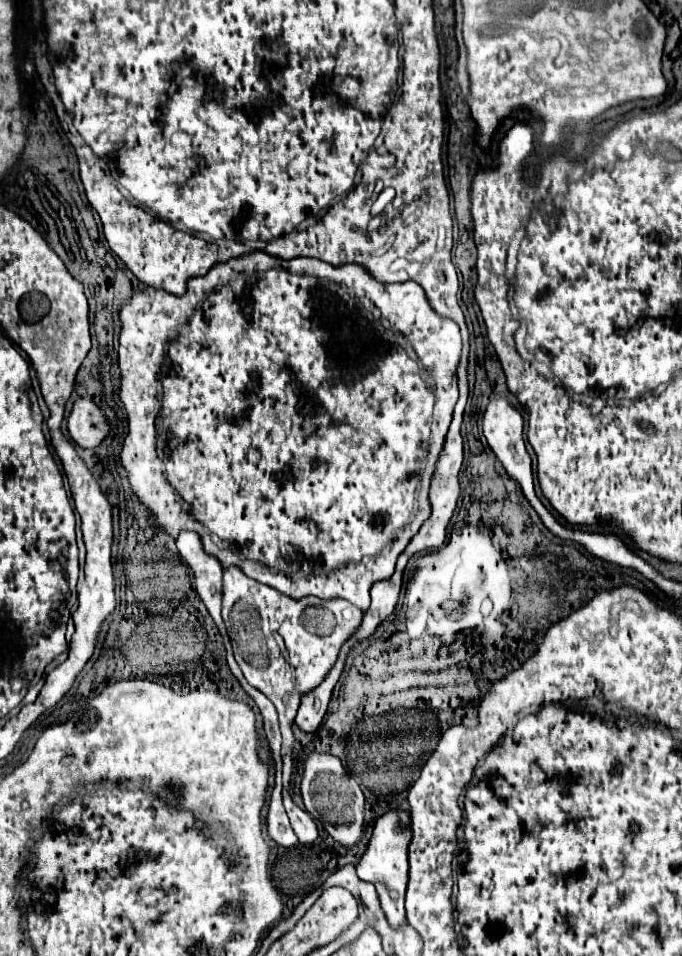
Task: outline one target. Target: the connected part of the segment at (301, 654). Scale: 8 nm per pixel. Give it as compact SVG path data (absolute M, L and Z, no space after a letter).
M230 567L224 569L222 617L228 625L228 635L232 635L236 663L240 665L246 681L262 691L278 709L282 731L283 805L300 843L310 845L318 839L318 827L310 813L300 809L288 793L290 779L296 769L296 761L292 757L292 725L302 695L306 695L306 691L318 687L322 679L326 679L338 659L340 647L360 627L362 611L344 599L322 601L318 597L304 597L296 601L268 585L246 577L238 567Z

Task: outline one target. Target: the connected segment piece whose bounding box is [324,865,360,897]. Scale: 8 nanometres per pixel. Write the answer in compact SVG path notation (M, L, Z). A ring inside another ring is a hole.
M344 865L340 871L336 871L332 877L328 877L328 881L324 883L324 889L338 885L338 887L348 889L356 897L356 893L358 893L358 881L360 879L358 879L358 875L354 871L354 865Z

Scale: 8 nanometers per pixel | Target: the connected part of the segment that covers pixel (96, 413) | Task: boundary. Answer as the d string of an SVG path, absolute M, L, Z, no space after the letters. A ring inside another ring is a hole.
M76 399L70 417L68 433L78 447L96 447L108 435L108 419L90 399Z

